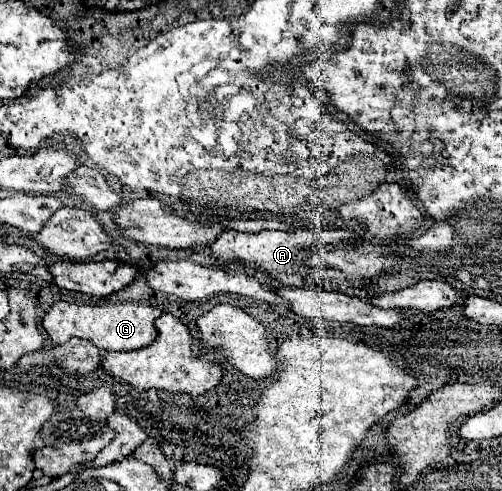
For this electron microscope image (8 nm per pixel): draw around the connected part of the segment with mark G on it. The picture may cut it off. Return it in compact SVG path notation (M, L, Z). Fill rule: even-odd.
M55 302L43 316L43 328L55 344L63 344L69 338L87 338L99 350L137 350L151 344L157 338L155 318L161 316L159 308L147 304L105 304L87 306L71 302Z

